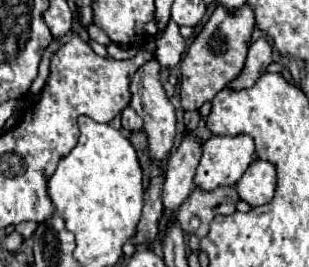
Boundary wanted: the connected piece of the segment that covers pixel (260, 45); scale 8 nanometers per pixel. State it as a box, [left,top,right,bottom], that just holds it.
[229,37,273,89]

